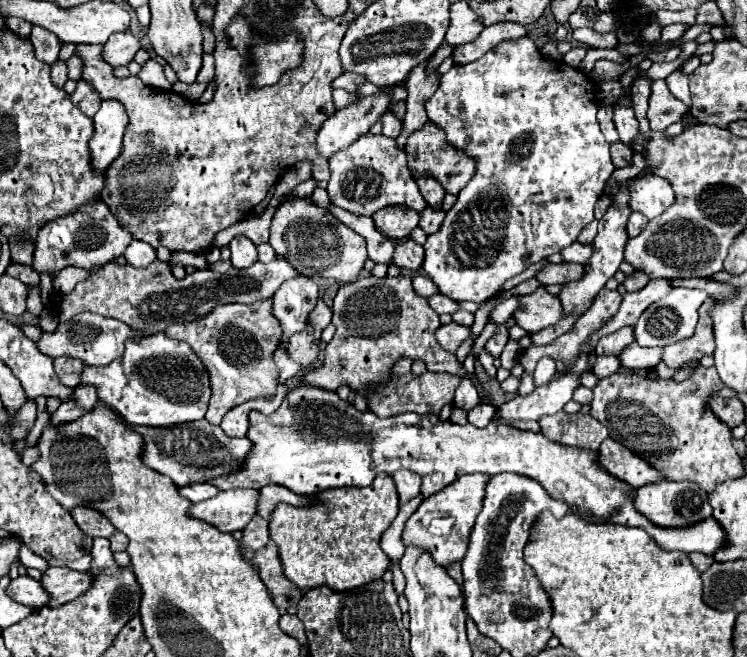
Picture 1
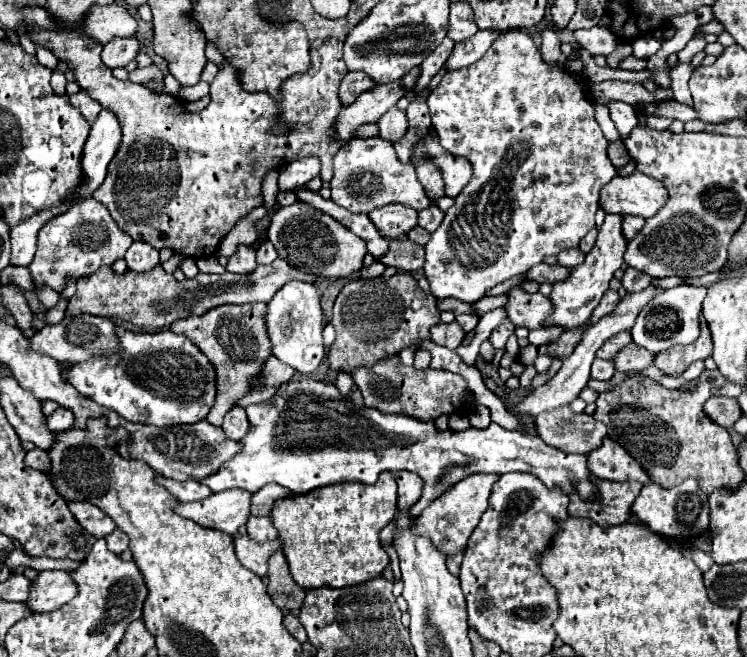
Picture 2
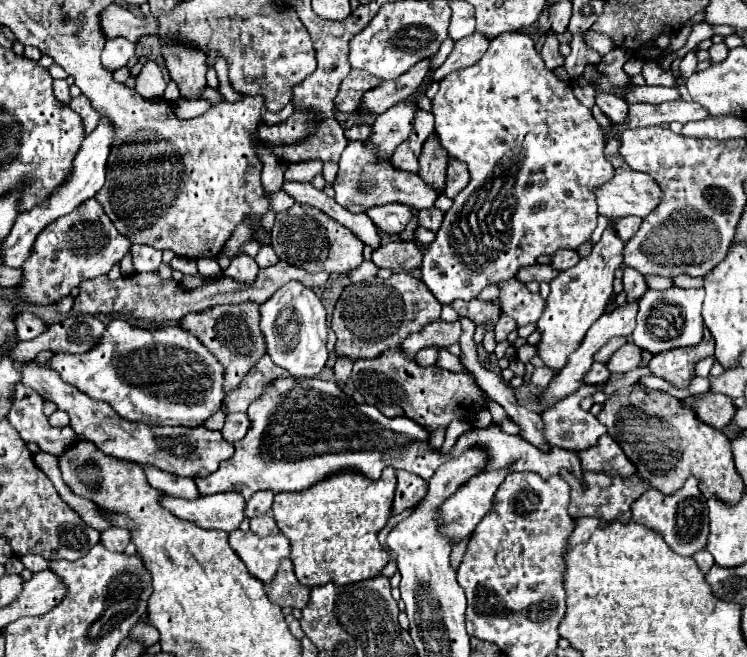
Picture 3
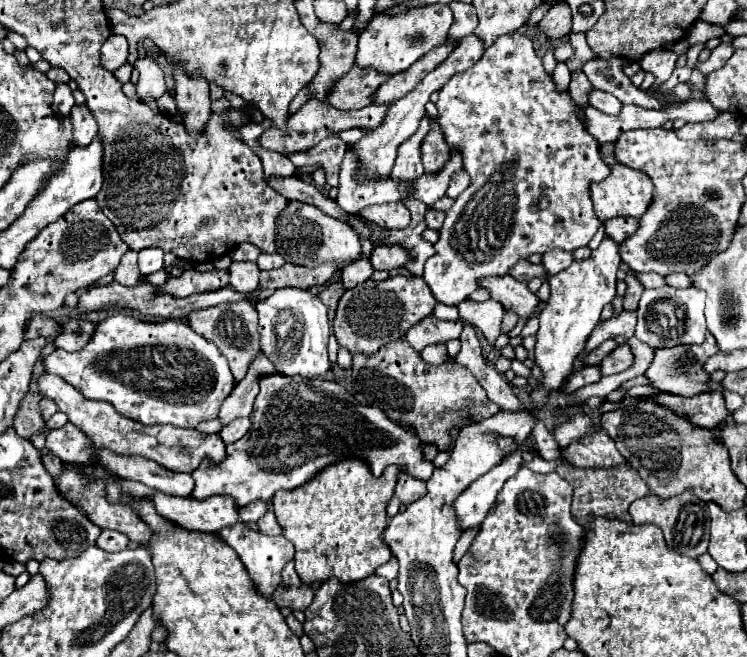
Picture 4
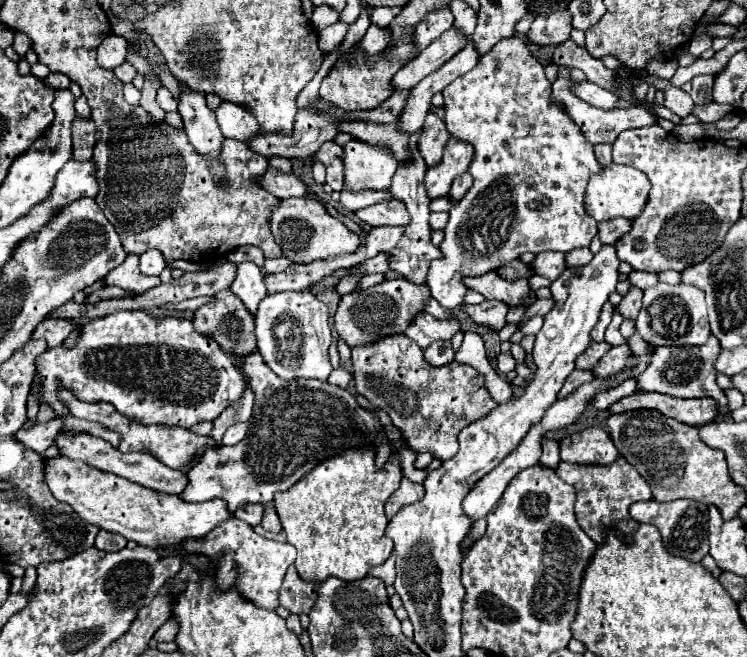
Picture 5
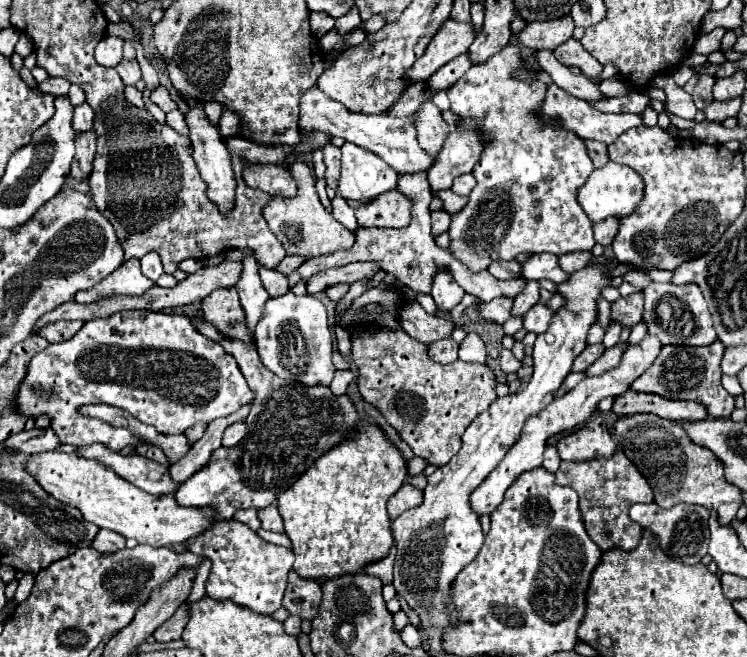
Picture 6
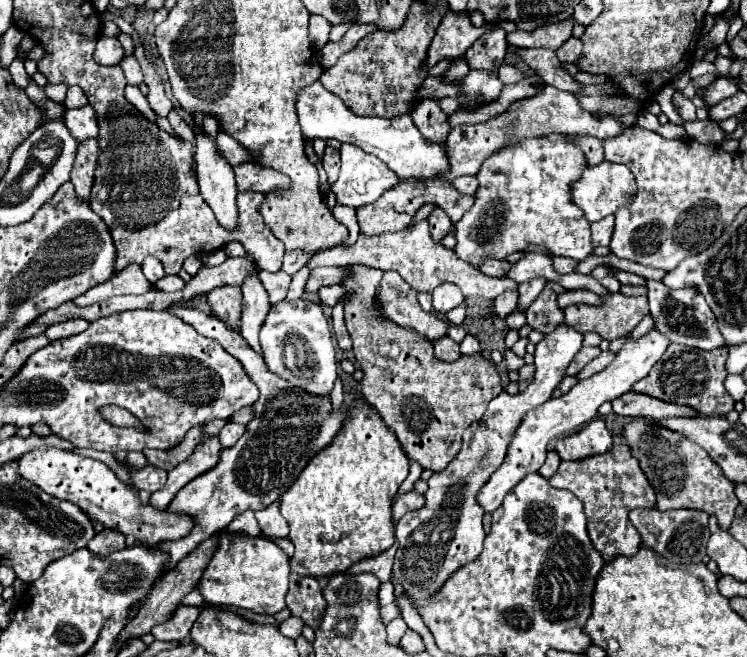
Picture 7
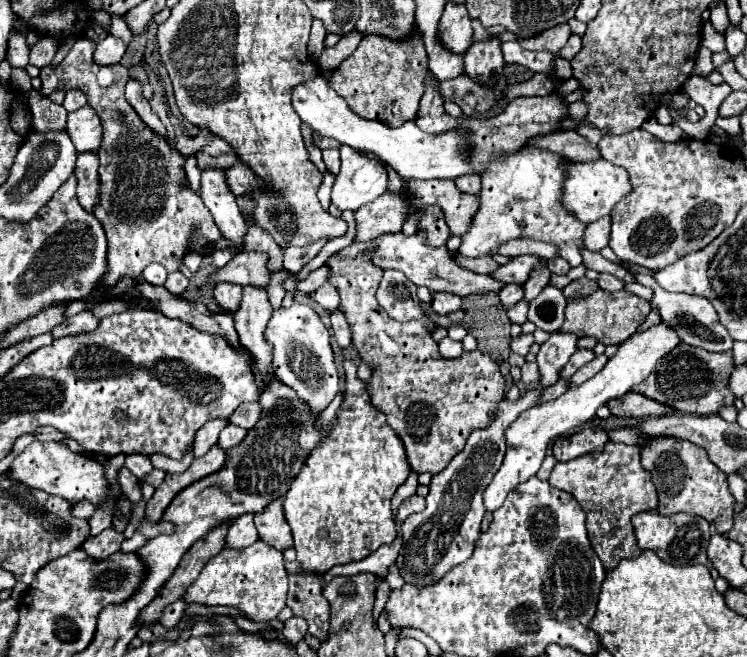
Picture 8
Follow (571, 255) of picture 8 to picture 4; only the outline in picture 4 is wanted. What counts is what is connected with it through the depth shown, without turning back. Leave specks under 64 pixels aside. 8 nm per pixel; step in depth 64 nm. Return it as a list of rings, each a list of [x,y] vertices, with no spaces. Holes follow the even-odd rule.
[[[518,32],[500,36],[472,68],[448,80],[436,106],[446,142],[462,152],[464,170],[472,178],[470,186],[446,212],[440,240],[434,244],[436,254],[428,258],[424,268],[422,278],[438,302],[456,306],[478,290],[482,276],[504,276],[528,254],[542,254],[554,248],[572,252],[588,246],[600,228],[590,200],[590,182],[604,180],[610,168],[602,162],[600,144],[586,132],[570,94],[556,92],[554,80],[544,72],[542,58],[534,52],[528,36]]]

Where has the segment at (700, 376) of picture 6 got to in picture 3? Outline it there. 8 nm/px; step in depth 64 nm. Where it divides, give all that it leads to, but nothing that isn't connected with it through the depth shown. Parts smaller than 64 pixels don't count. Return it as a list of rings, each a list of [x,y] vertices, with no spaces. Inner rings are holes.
[[[706,330],[704,340],[700,344],[658,352],[650,360],[648,368],[654,376],[670,382],[674,388],[688,388],[692,378],[696,376],[694,366],[712,354],[714,354],[714,340]]]

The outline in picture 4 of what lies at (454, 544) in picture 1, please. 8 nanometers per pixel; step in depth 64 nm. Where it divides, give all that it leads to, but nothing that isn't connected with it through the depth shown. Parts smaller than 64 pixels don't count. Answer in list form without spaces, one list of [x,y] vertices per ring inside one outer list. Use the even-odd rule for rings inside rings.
[[[516,452],[516,456],[506,456],[506,460],[502,460],[502,464],[494,466],[490,472],[480,476],[476,482],[472,482],[464,490],[464,494],[454,502],[456,514],[458,514],[464,530],[480,524],[486,518],[486,512],[496,502],[496,496],[500,494],[504,482],[520,470],[524,460],[528,460],[528,456],[524,456],[524,452]]]

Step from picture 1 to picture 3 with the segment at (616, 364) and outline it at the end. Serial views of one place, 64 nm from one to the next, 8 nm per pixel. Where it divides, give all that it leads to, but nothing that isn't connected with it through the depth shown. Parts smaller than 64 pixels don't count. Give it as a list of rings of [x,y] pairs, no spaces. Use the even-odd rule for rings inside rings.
[[[594,362],[592,368],[584,374],[586,384],[604,384],[608,378],[610,378],[610,372],[608,372],[606,364],[600,364],[600,362]]]

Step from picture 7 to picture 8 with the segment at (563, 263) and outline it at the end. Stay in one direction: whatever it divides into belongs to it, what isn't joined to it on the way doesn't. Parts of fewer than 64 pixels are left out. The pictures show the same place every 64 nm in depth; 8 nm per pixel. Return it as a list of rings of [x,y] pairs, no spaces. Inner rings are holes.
[[[552,258],[547,261],[547,266],[551,273],[558,275],[568,274],[570,270],[570,264],[564,258]]]

